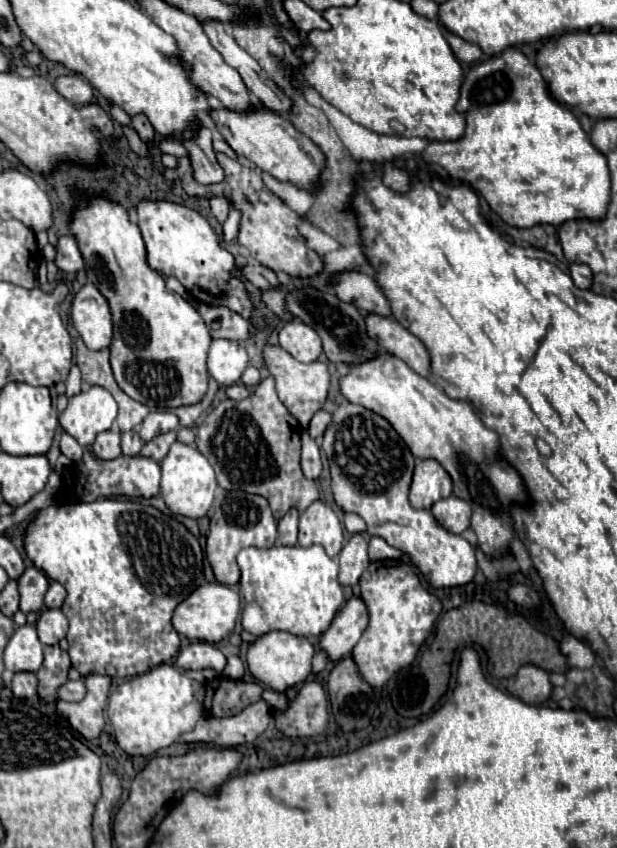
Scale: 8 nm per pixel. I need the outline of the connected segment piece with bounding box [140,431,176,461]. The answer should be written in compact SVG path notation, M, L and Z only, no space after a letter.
M168 431L168 433L156 435L152 441L148 441L148 443L142 447L140 455L152 457L154 461L162 461L174 441L176 441L176 431Z

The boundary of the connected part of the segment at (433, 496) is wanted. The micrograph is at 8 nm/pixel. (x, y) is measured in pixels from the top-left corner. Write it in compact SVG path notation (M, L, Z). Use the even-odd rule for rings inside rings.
M418 459L410 485L410 503L416 509L430 509L436 501L452 495L452 479L436 459Z

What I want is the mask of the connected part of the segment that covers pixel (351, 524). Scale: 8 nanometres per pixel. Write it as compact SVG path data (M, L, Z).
M354 513L344 514L344 526L350 533L360 533L366 531L366 524L362 518Z

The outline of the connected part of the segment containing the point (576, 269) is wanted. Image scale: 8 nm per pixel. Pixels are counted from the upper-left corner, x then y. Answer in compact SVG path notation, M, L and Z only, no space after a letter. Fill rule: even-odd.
M570 265L570 275L576 281L576 285L580 289L590 289L592 285L592 271L588 269L588 265Z

